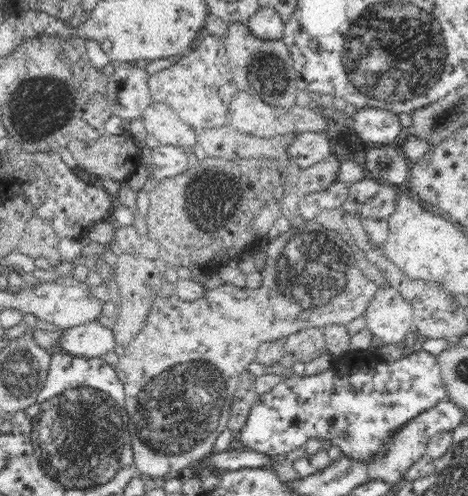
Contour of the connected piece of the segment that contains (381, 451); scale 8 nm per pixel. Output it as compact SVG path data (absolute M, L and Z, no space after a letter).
M418 347L409 350L404 357L396 361L383 360L371 364L370 360L374 360L374 356L366 350L350 349L341 356L335 356L332 366L326 371L307 377L288 377L276 384L270 392L259 395L258 402L248 414L244 428L235 433L236 445L262 452L262 455L268 457L279 458L304 447L310 438L318 438L320 441L328 440L331 445L340 448L344 457L350 457L356 463L384 456L388 447L385 439L388 436L392 436L398 428L402 428L418 414L430 410L448 398L436 357Z

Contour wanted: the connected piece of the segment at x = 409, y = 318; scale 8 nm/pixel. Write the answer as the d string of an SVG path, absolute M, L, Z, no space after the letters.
M380 286L365 310L361 324L382 340L384 345L402 345L406 334L414 329L413 308L401 291Z

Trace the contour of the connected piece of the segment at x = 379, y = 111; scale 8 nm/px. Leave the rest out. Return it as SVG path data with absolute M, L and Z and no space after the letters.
M362 107L352 117L356 139L368 146L396 146L405 132L395 112L376 107Z

